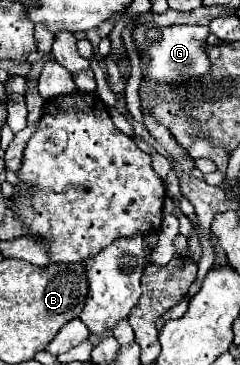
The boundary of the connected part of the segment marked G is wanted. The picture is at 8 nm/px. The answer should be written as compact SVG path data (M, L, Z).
M142 25L134 31L134 37L136 37L136 43L138 43L138 51L144 51L150 55L150 63L146 67L146 75L156 79L156 81L164 81L164 83L176 83L180 79L190 79L190 77L196 77L196 75L202 75L210 69L210 63L208 63L208 57L204 53L204 43L206 43L206 37L210 33L208 27L202 27L202 25L172 25L172 27L164 27L160 29L160 39L154 43L154 45L148 45L146 47L146 27L152 27L152 25Z

